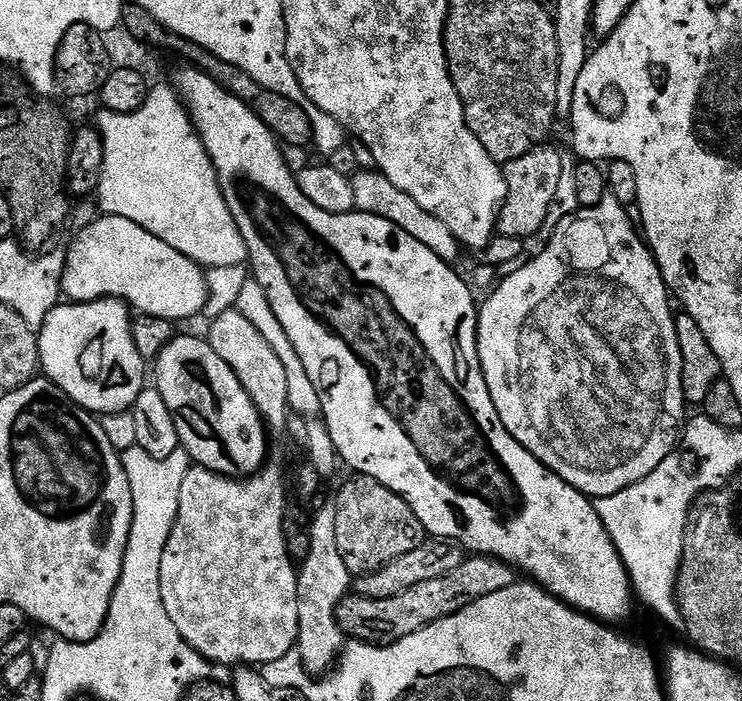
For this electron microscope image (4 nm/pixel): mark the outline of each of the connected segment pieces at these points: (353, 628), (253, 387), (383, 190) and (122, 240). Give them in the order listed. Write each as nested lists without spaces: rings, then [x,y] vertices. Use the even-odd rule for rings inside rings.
[[[472,554],[465,559],[462,566],[458,566],[458,570],[450,570],[450,574],[442,578],[430,578],[430,582],[421,582],[402,594],[394,594],[394,598],[366,598],[349,594],[336,608],[336,621],[345,637],[353,641],[377,646],[393,644],[516,583],[518,573],[511,565],[501,560],[493,560],[491,556]]]
[[[238,311],[227,312],[211,321],[212,328],[206,333],[206,339],[212,345],[214,354],[234,370],[238,382],[250,394],[254,406],[259,410],[260,417],[273,433],[283,433],[288,427],[290,409],[286,394],[286,370],[282,370],[282,362],[278,362],[278,354],[270,350],[270,342],[262,338],[258,330],[254,330],[254,322]],[[276,431],[276,432],[275,432]]]
[[[379,170],[371,171],[360,172],[357,176],[351,177],[354,202],[356,203],[355,211],[374,214],[378,218],[386,218],[386,222],[394,222],[394,226],[398,226],[398,230],[406,230],[406,234],[410,234],[418,242],[422,242],[422,246],[430,246],[430,250],[434,250],[434,254],[438,254],[438,258],[442,258],[442,262],[455,265],[460,252],[462,253],[462,245],[450,230],[450,226],[446,226],[438,217],[430,214],[430,210],[422,210],[422,206],[418,206],[418,202],[414,202],[414,198],[410,198],[410,194],[398,190],[398,186],[394,186],[394,182],[386,179]]]
[[[100,214],[93,224],[72,237],[61,278],[63,295],[69,301],[122,300],[137,313],[173,322],[203,313],[208,297],[205,269],[186,258],[186,254],[178,254],[174,246],[166,246],[162,238],[150,234],[138,222]]]

